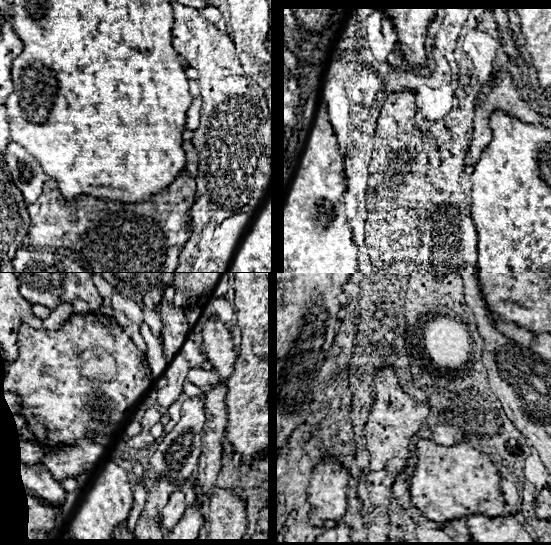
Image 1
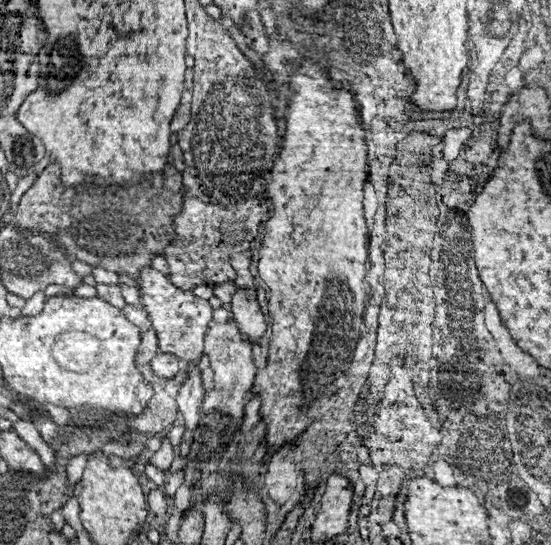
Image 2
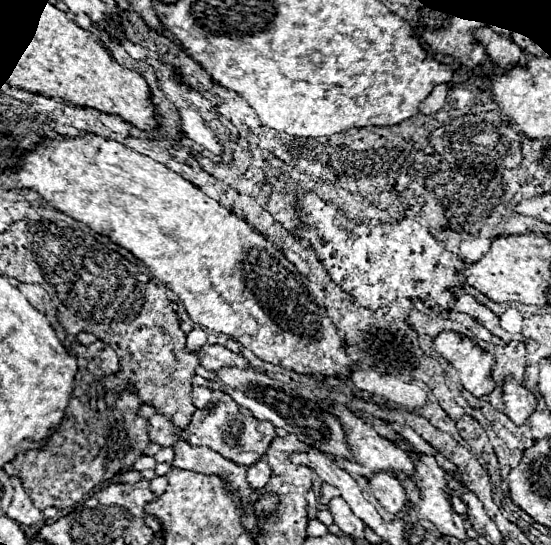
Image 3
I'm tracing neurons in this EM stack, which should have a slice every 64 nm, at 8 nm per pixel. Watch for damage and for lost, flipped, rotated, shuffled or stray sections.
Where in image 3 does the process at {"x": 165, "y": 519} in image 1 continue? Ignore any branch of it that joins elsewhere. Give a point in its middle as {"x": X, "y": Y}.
{"x": 387, "y": 488}

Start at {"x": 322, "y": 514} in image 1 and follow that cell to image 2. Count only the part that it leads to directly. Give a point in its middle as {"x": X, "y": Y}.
{"x": 331, "y": 520}

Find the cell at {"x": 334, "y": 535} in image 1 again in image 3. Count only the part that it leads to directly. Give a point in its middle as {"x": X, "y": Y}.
{"x": 520, "y": 403}

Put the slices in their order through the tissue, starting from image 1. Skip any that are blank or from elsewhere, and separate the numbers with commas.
1, 2, 3

